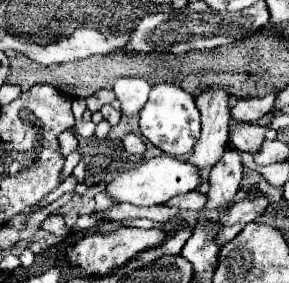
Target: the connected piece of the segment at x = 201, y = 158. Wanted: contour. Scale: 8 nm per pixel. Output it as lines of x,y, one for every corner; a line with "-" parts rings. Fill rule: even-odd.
213,87
199,93
195,99
201,111
203,129
187,163
195,165
199,171
211,171
215,163
221,161
227,147
227,131
231,119
229,93
221,87

